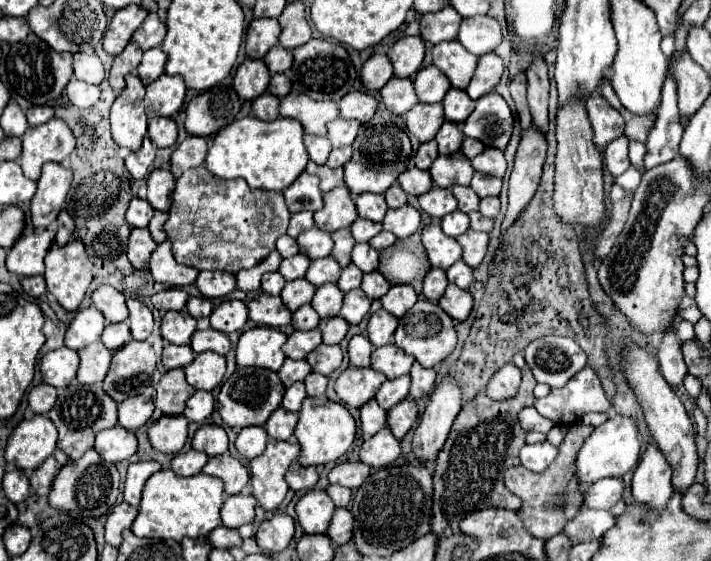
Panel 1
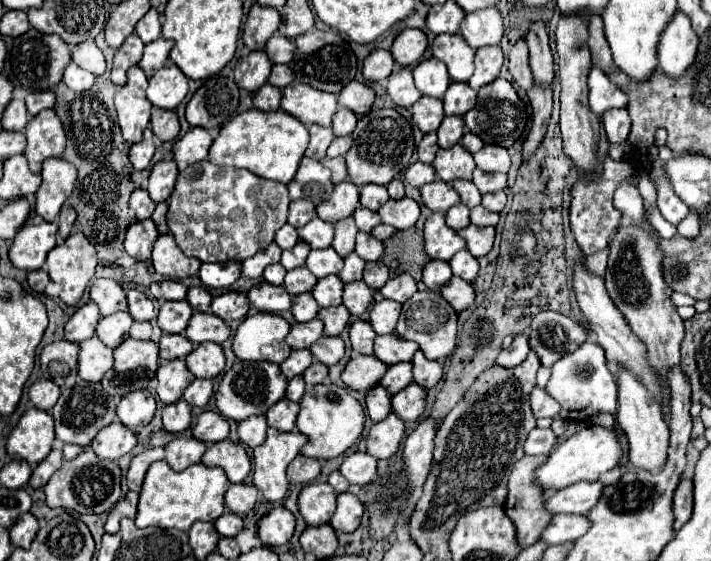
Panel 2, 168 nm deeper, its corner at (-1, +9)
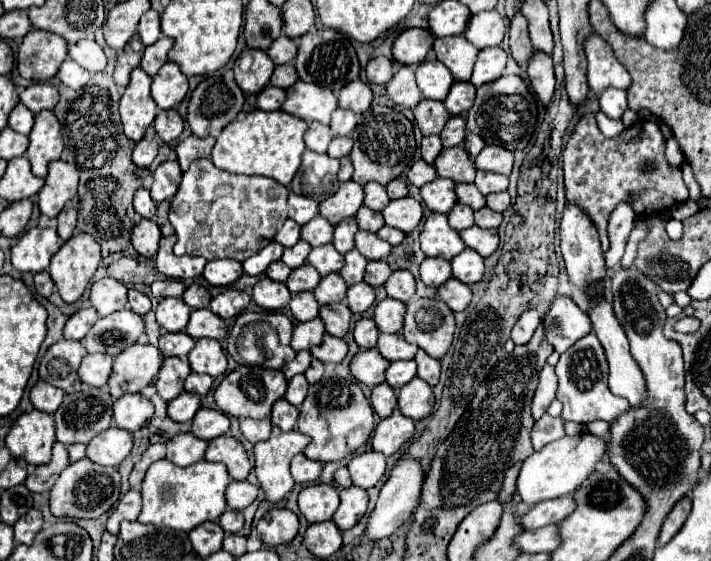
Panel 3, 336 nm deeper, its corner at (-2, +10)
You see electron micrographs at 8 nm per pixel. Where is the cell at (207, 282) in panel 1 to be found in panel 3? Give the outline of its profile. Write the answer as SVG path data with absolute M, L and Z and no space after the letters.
M218 259L218 261L208 261L204 267L204 279L210 285L226 287L232 285L240 275L242 275L242 263L234 259Z

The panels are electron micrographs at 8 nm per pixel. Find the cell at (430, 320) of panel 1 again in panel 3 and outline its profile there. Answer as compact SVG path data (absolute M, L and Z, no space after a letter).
M414 299L408 303L402 335L430 357L442 359L454 339L454 315L440 299Z

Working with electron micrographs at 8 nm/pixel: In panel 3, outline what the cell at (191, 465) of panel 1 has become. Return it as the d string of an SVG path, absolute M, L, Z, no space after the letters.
M180 433L168 441L166 459L172 461L174 465L188 467L188 465L204 459L206 447L208 447L208 441L196 437L194 433Z

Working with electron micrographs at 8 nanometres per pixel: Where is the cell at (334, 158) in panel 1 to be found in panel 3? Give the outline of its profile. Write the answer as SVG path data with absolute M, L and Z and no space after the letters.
M334 137L330 147L328 147L328 155L330 157L346 157L352 149L352 139L350 137Z

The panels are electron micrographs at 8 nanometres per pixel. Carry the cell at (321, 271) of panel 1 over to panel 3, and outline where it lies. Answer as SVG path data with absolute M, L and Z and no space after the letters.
M332 243L322 245L322 247L314 247L308 255L308 263L320 273L320 277L340 271L344 267L344 255L340 255Z

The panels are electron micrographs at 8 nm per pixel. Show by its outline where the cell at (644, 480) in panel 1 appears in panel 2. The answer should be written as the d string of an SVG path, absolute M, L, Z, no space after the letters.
M619 368L621 382L619 382L619 404L617 404L617 422L623 428L629 440L629 460L637 470L643 472L657 472L665 464L667 446L669 446L669 430L661 414L659 402L653 398L651 390L645 388L633 374Z

